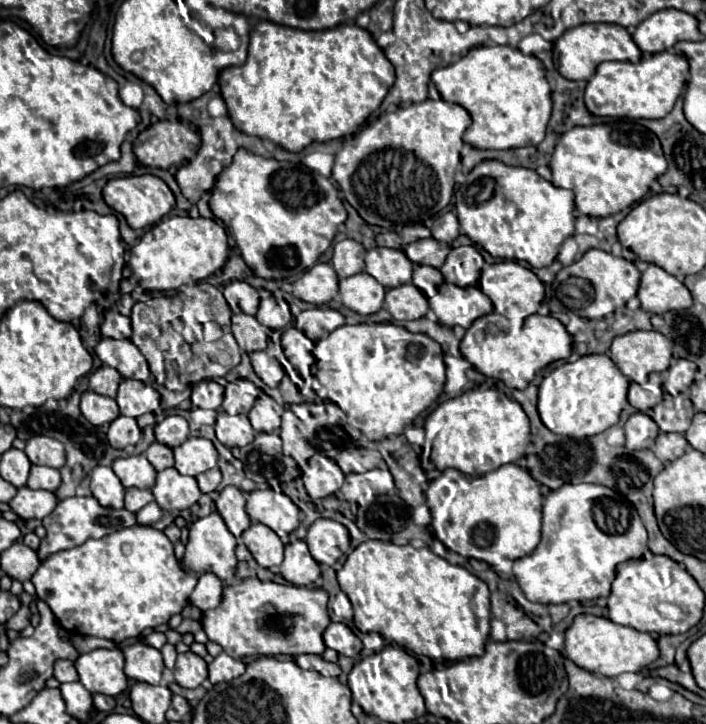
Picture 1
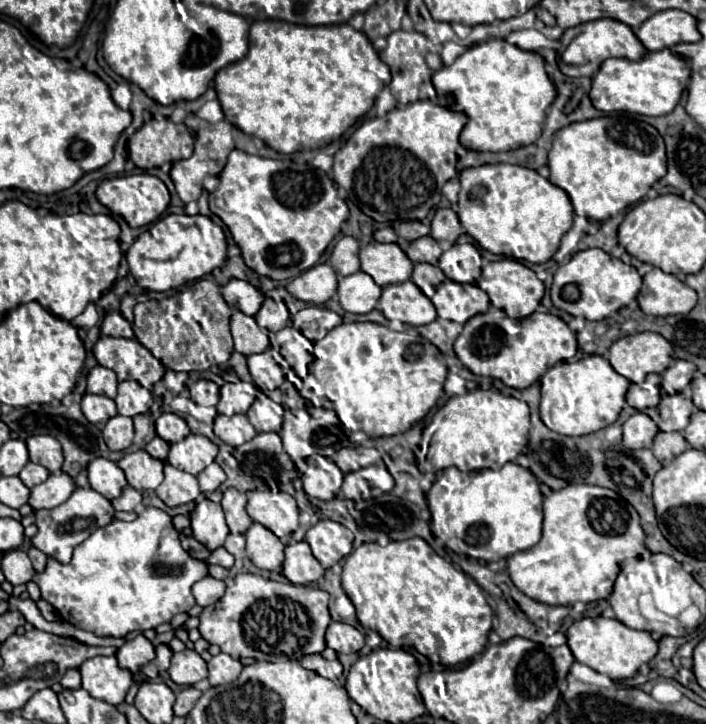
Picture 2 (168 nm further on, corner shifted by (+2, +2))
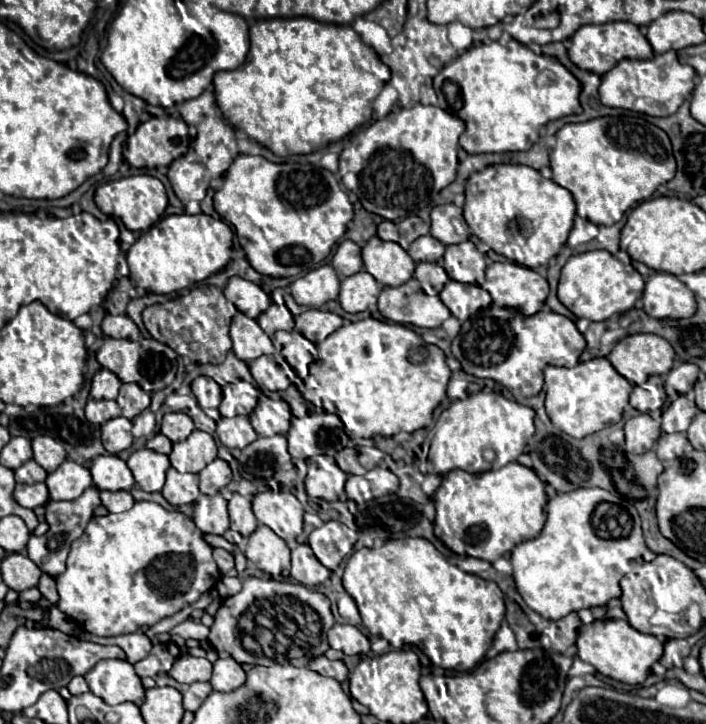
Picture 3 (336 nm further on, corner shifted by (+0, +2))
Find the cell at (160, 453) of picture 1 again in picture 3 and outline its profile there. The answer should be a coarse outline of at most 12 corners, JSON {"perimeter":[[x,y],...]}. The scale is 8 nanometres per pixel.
{"perimeter":[[155,433],[147,441],[147,449],[169,453],[173,443]]}

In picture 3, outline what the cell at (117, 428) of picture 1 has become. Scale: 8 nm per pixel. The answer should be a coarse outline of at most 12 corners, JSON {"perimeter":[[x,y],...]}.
{"perimeter":[[115,417],[101,425],[109,453],[127,449],[133,441],[131,421]]}

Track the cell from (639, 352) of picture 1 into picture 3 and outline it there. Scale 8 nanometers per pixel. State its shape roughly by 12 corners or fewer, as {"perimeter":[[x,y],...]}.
{"perimeter":[[653,333],[621,339],[607,355],[635,385],[671,371],[675,351]]}

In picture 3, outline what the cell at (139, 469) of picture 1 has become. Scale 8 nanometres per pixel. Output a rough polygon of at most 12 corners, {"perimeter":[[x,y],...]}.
{"perimeter":[[151,449],[131,453],[127,465],[143,491],[161,491],[171,467]]}

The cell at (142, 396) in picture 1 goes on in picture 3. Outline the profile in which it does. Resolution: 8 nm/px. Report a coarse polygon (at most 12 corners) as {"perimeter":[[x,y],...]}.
{"perimeter":[[125,383],[117,403],[123,417],[133,419],[149,407],[149,395]]}

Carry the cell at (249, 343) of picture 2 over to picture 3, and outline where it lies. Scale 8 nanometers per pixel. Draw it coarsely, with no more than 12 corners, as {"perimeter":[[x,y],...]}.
{"perimeter":[[255,319],[231,321],[232,350],[249,363],[275,347]]}

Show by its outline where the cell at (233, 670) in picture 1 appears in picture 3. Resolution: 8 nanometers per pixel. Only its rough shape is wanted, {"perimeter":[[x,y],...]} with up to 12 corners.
{"perimeter":[[235,659],[215,661],[215,691],[235,691],[245,683],[245,671]]}

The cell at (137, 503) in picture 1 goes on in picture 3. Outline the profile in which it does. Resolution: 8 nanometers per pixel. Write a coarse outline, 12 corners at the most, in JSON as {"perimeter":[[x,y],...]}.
{"perimeter":[[99,491],[109,513],[123,513],[133,507],[127,491]]}

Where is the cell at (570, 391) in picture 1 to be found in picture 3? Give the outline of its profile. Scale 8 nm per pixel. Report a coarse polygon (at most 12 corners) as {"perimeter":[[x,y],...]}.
{"perimeter":[[605,359],[545,367],[551,423],[585,437],[619,423],[633,385]]}

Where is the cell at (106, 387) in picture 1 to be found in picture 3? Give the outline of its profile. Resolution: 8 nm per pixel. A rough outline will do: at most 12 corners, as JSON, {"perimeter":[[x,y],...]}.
{"perimeter":[[99,369],[91,383],[93,399],[117,399],[119,377]]}

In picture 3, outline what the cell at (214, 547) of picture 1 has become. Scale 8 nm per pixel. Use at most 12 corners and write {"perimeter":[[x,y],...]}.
{"perimeter":[[221,493],[201,495],[193,513],[203,533],[229,529],[227,501]]}

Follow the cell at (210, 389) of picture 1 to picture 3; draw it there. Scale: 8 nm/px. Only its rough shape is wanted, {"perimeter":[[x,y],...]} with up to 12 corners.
{"perimeter":[[211,377],[193,379],[203,409],[219,407],[221,387]]}

